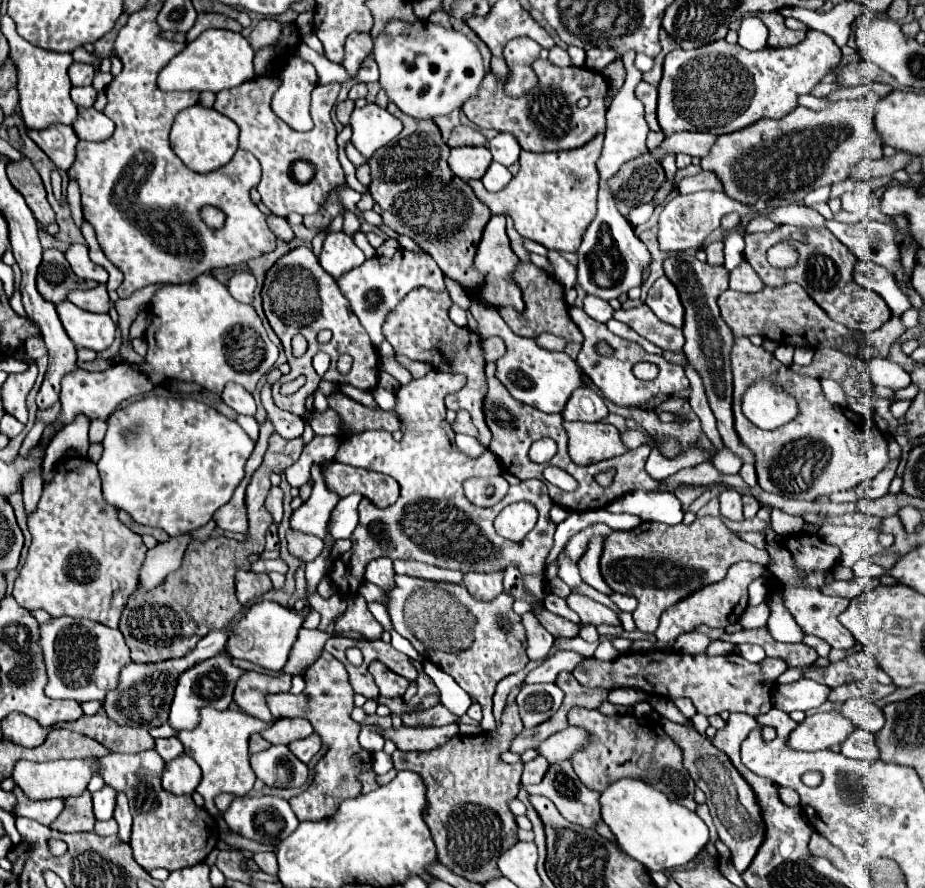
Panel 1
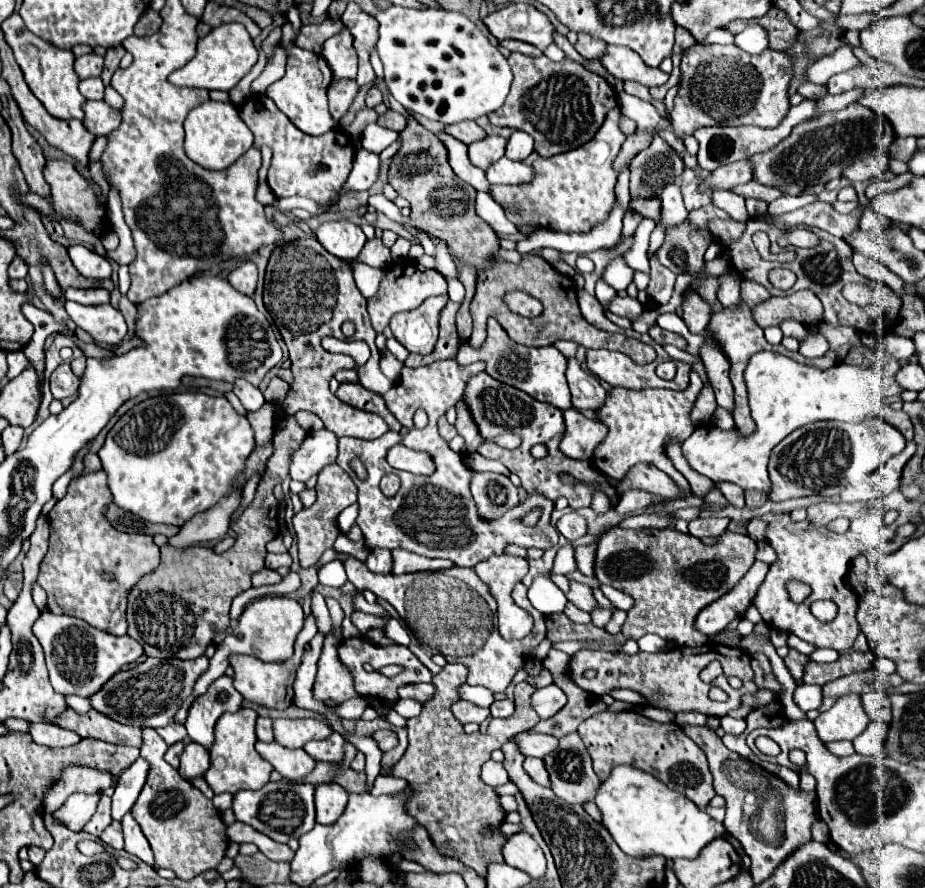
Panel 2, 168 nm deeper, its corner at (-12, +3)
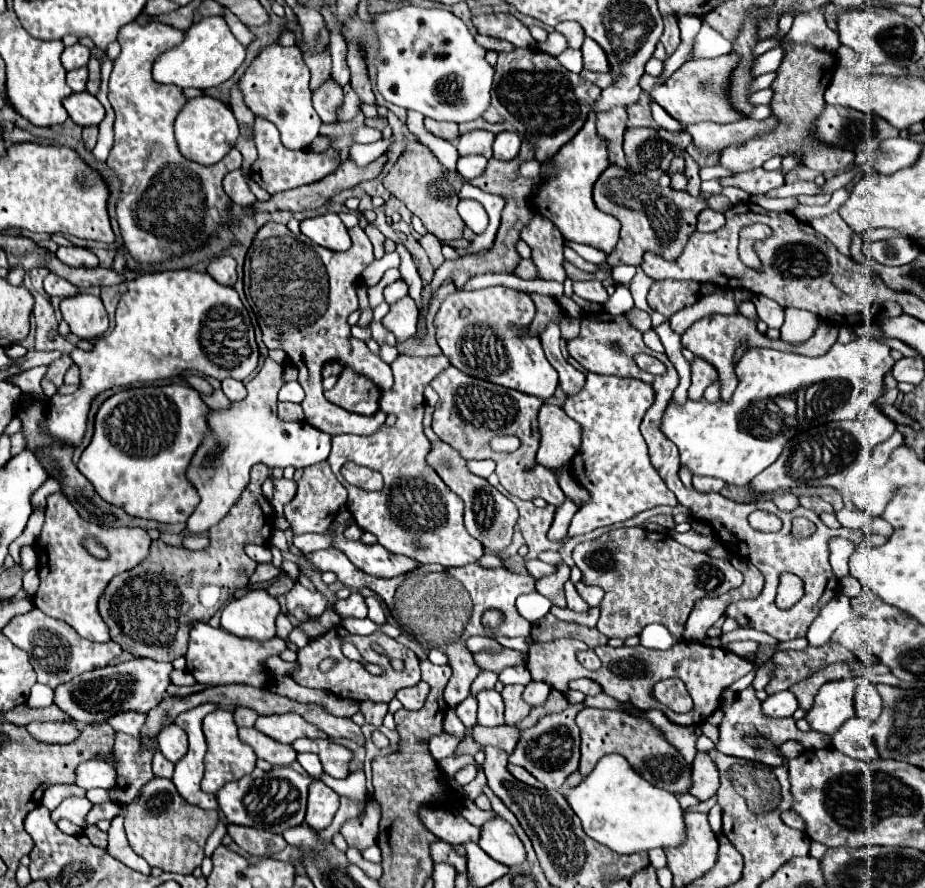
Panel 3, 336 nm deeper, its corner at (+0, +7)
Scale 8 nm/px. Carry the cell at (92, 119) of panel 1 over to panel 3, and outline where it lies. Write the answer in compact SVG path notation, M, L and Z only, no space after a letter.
M88 91L72 93L70 97L64 99L64 107L66 107L70 119L80 127L100 125L102 119L106 117L104 105L94 95L90 95Z

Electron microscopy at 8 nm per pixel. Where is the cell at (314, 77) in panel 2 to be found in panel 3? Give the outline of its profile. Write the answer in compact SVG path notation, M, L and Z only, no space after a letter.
M280 43L268 45L246 69L240 79L240 89L244 93L246 105L254 115L262 115L272 121L280 135L282 143L288 149L306 149L318 137L322 119L312 107L310 101L310 71L302 59L302 51L298 47L282 47Z

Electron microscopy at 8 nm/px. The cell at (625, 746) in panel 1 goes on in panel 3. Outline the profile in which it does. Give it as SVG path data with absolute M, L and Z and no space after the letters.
M584 707L576 715L576 723L580 727L582 735L582 775L586 777L600 757L608 753L618 753L628 759L632 769L642 775L652 785L672 791L672 793L688 793L692 787L692 769L686 767L686 761L682 755L678 755L678 749L666 741L666 737L646 719L632 717L624 711L606 711L606 709L590 709Z

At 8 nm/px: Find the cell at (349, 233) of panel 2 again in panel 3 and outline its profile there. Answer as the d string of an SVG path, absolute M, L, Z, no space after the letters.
M326 213L322 217L304 219L300 223L300 229L310 241L314 241L330 251L340 253L340 251L346 251L350 247L348 229L336 213Z

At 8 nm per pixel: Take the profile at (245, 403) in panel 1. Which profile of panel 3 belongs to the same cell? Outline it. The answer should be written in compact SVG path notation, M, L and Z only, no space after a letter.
M224 379L222 381L222 391L230 401L242 401L246 397L246 387L238 379Z

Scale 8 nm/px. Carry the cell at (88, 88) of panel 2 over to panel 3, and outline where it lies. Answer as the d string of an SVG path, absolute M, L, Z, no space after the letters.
M86 67L70 71L68 77L66 77L66 83L70 85L70 89L72 89L74 93L86 91L86 81L88 81L88 69L86 69Z

